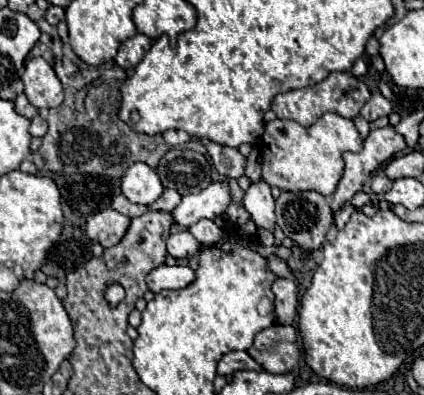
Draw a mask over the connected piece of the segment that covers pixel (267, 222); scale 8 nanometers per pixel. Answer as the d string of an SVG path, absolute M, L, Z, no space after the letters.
M264 181L252 183L250 189L244 193L244 207L250 219L260 229L268 229L274 233L276 215L274 215L274 197L270 195L270 187Z

